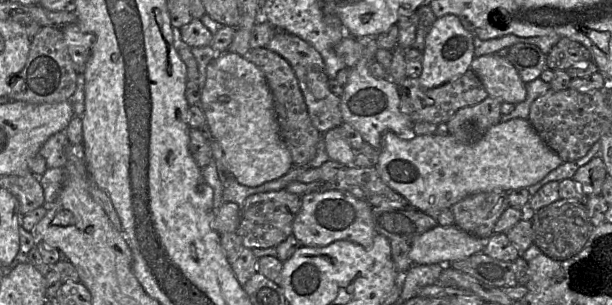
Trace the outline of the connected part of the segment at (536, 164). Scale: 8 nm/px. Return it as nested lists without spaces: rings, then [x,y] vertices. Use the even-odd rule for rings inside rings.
[[[515,118],[490,127],[484,137],[473,145],[463,144],[449,134],[420,135],[408,140],[388,131],[382,138],[379,161],[375,167],[390,188],[407,198],[416,209],[436,218],[439,212],[451,208],[471,194],[510,192],[530,187],[562,163],[561,158],[544,143],[528,119]]]

